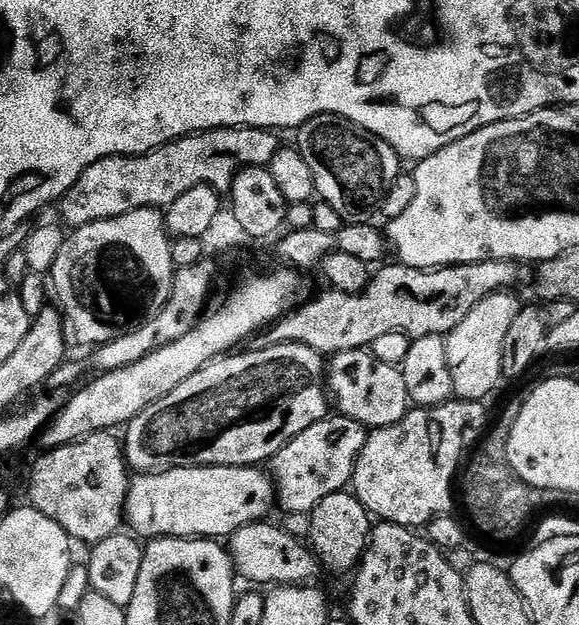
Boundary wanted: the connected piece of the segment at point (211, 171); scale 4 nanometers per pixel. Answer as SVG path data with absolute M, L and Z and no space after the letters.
M215 128L183 136L141 156L107 156L91 164L59 200L59 219L75 230L134 210L167 209L186 190L194 190L199 184L210 184L217 192L227 193L243 168L271 165L282 146L282 140L276 136L279 135L267 128Z

